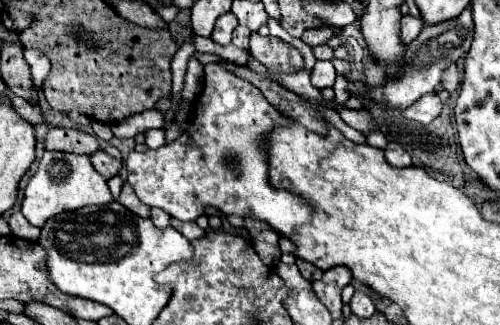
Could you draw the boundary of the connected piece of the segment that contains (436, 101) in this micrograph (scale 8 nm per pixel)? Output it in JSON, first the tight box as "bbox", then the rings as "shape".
{"bbox":[404,92,442,124],"shape":[[[432,92],[432,96],[422,96],[420,100],[416,100],[416,104],[412,104],[412,108],[406,108],[404,116],[420,124],[430,124],[440,112],[442,112],[442,100],[438,98],[436,92]]]}

